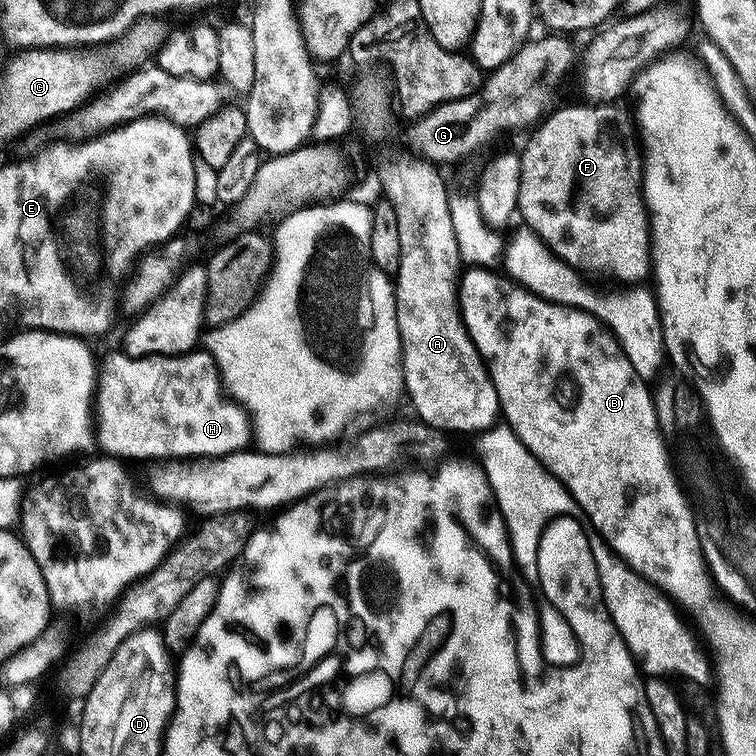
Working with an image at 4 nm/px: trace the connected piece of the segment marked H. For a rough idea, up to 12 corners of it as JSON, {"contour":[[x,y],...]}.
{"contour":[[206,350],[109,354],[96,443],[125,462],[249,447]]}

